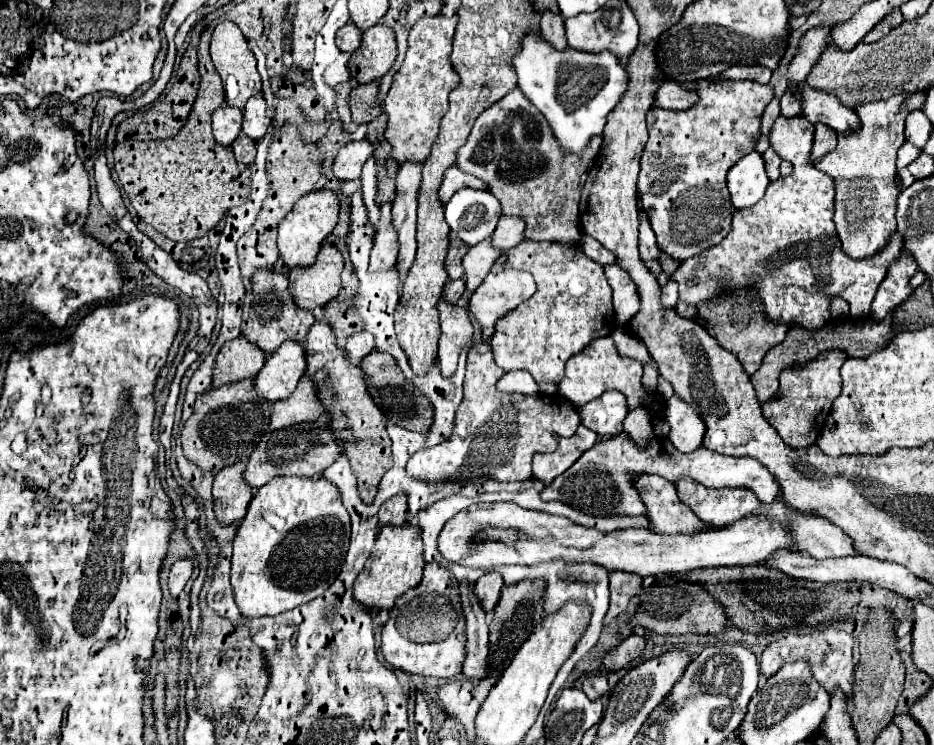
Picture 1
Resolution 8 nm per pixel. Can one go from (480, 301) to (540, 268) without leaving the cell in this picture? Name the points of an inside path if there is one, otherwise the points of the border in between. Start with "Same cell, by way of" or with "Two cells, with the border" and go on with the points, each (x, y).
Two cells, with the border (534, 294), (536, 292), (537, 285), (531, 273), (518, 270), (504, 270)

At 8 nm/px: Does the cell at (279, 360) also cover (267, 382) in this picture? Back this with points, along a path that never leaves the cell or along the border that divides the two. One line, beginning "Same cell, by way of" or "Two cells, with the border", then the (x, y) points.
Same cell, by way of (274, 371)

